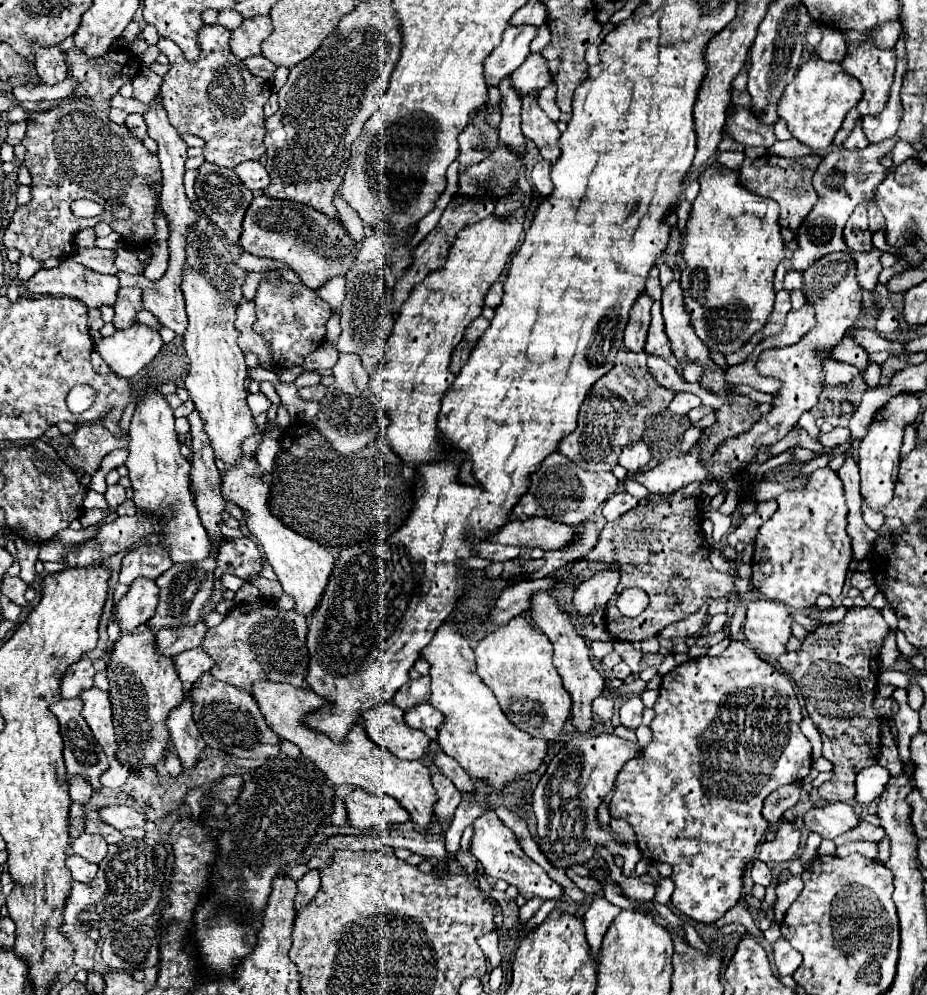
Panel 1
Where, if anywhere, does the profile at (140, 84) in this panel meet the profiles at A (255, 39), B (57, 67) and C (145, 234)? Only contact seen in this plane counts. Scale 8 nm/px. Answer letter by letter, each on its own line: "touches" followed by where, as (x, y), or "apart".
A: apart
B: apart
C: touches (136, 73)

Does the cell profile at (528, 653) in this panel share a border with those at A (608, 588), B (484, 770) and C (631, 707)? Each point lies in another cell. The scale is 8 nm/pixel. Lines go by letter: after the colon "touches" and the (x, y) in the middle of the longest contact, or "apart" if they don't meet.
A: apart
B: touches (500, 706)
C: apart

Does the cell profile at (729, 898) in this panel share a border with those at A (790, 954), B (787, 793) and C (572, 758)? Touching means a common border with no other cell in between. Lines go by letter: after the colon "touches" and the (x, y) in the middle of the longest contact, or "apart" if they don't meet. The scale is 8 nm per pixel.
A: apart
B: touches (769, 795)
C: touches (622, 768)

